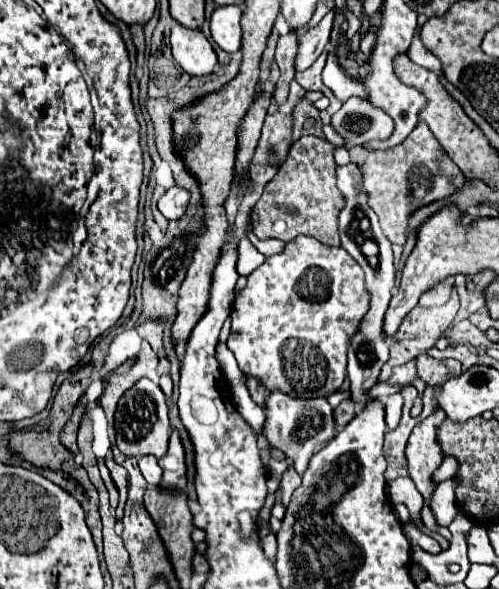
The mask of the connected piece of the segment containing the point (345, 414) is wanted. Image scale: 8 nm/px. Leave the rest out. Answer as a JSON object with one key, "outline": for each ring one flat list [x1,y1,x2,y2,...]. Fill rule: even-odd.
{"outline":[[350,398,342,400,340,406,334,408,334,420,338,426,346,426,354,418,354,414,356,414,356,404]]}

